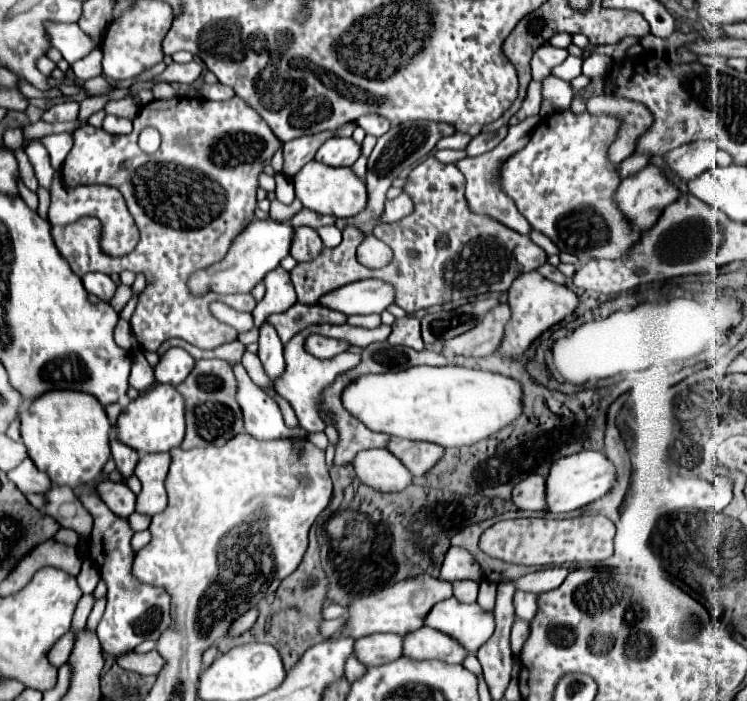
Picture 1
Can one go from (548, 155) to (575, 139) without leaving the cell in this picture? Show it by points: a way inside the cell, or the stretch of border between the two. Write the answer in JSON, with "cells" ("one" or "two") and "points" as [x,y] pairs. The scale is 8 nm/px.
{"cells":"one","points":[[573,149]]}

